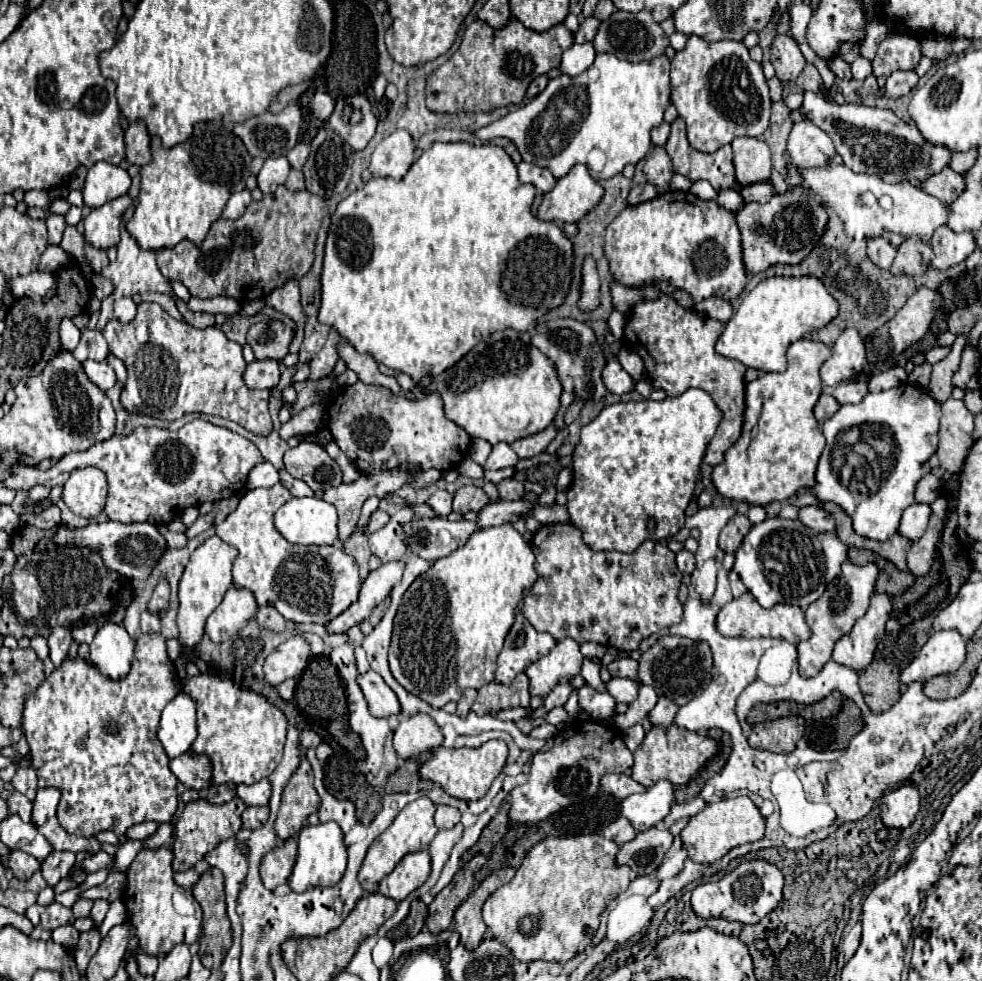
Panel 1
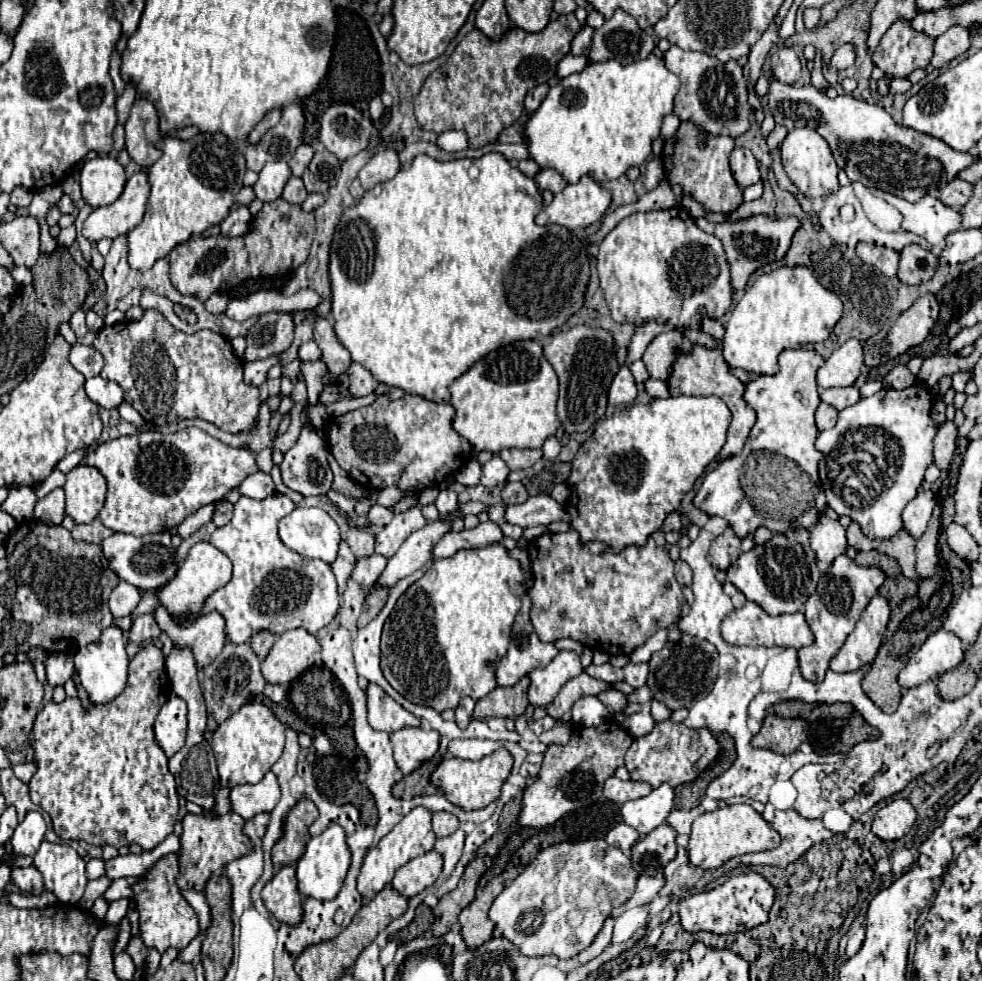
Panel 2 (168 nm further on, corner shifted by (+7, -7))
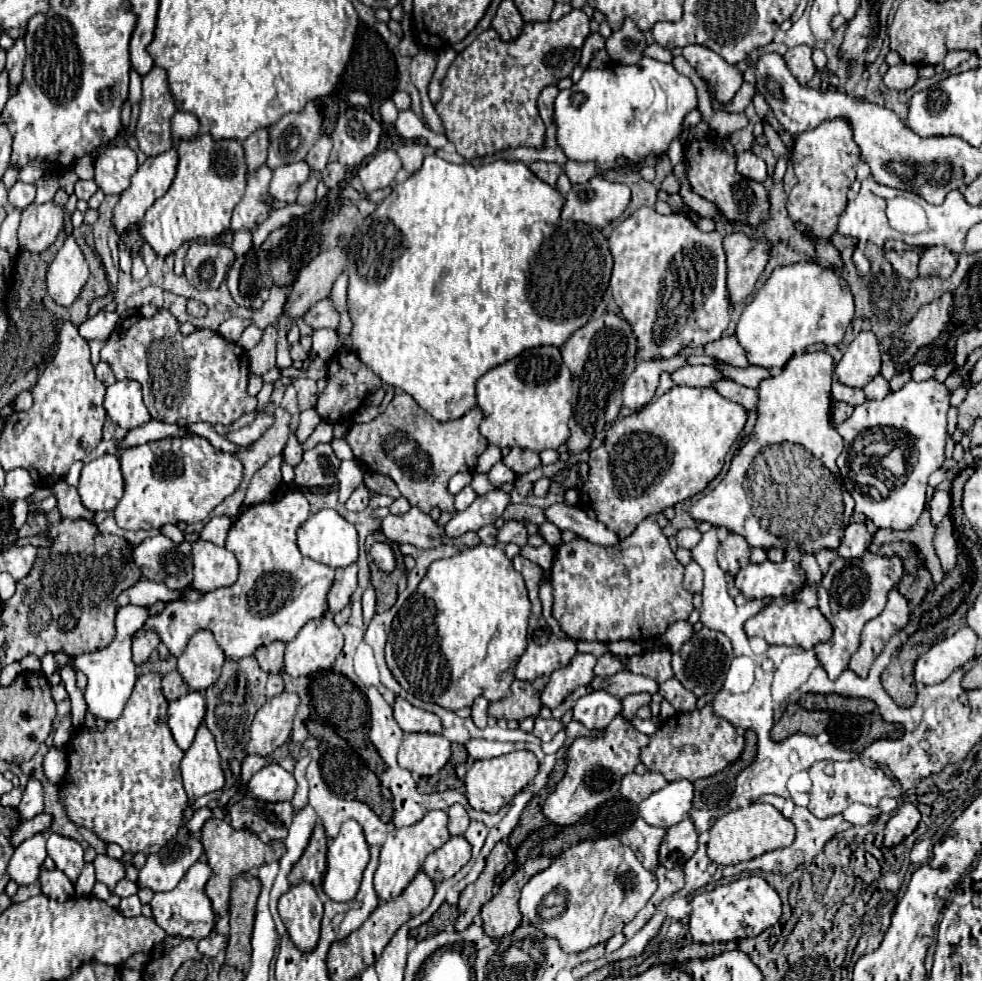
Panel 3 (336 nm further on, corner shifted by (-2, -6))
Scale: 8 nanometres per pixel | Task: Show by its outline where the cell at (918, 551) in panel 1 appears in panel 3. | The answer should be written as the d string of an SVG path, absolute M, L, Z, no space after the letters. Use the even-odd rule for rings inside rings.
M949 515L937 525L935 551L941 559L943 571L949 573L957 563L957 541L955 541L955 535L953 535L953 521L951 521Z

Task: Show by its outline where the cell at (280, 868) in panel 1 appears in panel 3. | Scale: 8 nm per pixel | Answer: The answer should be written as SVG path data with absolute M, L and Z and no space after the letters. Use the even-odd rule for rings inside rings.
M295 885L279 899L279 915L301 951L313 951L319 941L323 903L313 885Z

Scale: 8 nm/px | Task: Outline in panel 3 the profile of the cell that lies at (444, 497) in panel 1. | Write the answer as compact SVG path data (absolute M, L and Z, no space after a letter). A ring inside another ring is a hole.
M465 487L463 491L459 491L459 493L455 495L455 509L457 509L457 511L467 509L475 499L477 499L477 493L475 493L471 487Z

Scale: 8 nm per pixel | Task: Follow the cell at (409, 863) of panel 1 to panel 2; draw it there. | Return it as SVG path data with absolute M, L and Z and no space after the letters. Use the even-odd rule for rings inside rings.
M432 850L422 856L416 856L408 864L400 866L396 870L390 886L404 898L412 898L412 896L420 894L424 888L432 886L438 878L440 870L442 870L442 858L440 858L440 854L436 854Z

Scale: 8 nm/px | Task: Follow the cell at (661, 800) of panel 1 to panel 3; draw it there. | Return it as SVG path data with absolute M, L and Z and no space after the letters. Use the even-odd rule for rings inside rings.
M675 781L653 793L639 805L639 815L655 827L669 829L689 815L693 803L693 783Z

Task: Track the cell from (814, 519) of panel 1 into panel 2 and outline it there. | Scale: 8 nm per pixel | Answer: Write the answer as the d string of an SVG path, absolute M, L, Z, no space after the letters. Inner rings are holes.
M818 518L814 528L810 530L810 546L820 562L834 562L846 550L844 526L832 518Z

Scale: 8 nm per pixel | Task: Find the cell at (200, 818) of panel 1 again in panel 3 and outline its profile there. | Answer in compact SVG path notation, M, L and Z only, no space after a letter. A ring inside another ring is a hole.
M209 819L203 825L203 845L207 845L207 863L215 871L215 877L211 877L211 881L207 883L207 895L213 901L215 913L219 917L227 917L229 915L229 891L231 891L233 879L241 873L247 873L253 867L261 867L265 863L275 861L277 855L273 847L265 845L257 835L245 829L237 831L227 821L221 821L221 819Z

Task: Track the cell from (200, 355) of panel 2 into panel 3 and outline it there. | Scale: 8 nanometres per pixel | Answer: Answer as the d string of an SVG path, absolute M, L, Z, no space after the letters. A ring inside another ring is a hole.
M159 309L153 317L127 317L119 329L107 339L107 345L101 351L101 361L107 363L117 379L135 379L143 385L143 401L153 419L163 423L191 425L197 421L209 425L231 425L243 413L253 413L257 407L257 399L247 395L249 381L249 361L245 349L237 343L223 339L217 331L201 329L193 335L183 335L179 331L179 321L167 309Z

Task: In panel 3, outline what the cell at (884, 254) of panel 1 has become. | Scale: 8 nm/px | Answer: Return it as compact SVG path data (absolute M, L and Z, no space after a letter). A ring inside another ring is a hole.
M887 251L885 257L887 257L887 261L891 261L893 269L899 271L903 277L907 277L907 279L919 277L919 273L917 273L917 265L919 265L919 259L921 259L919 253L913 253L913 251Z

